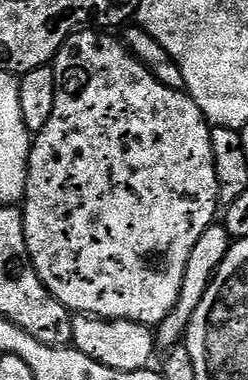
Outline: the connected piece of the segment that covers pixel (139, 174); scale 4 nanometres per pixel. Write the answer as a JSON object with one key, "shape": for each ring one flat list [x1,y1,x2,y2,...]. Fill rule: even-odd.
{"shape":[[80,29,69,36,55,54,55,100,53,117,45,121,45,129,34,136,31,155,27,158,27,182,25,198,21,203,25,221,25,245,37,277,75,315,96,315,98,319,124,319,134,323,158,325,169,317,177,297,181,293,181,281,185,281,185,265,189,265,189,253,201,238,201,233,216,222,220,214,217,197,217,173,213,169,211,127,201,109,194,103,186,90,174,91,157,81,141,60,127,50,126,46,111,33,99,29]]}

